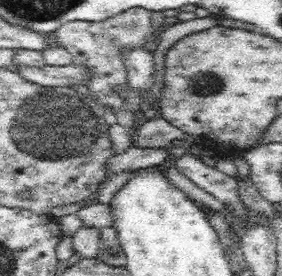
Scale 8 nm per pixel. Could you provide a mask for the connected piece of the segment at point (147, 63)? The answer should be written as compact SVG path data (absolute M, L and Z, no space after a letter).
M133 49L122 53L124 65L127 71L128 84L139 94L145 95L155 83L155 61L153 52Z

